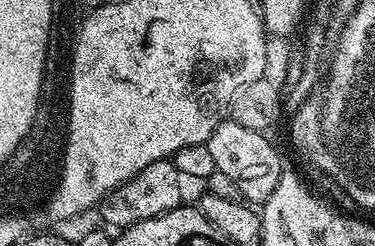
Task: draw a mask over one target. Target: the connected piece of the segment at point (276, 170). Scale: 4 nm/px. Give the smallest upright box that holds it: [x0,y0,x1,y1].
[205,118,284,205]

